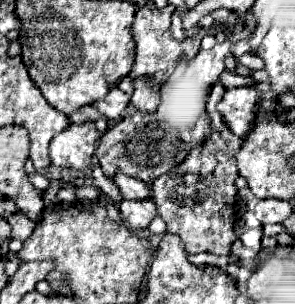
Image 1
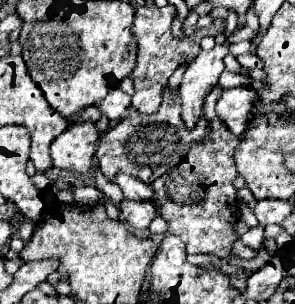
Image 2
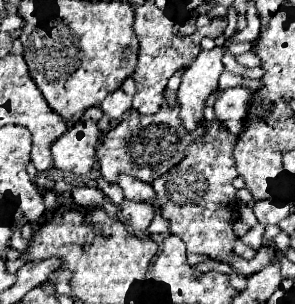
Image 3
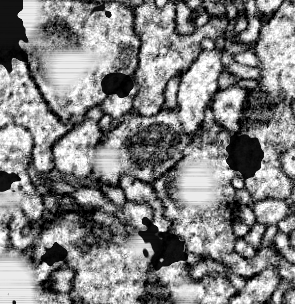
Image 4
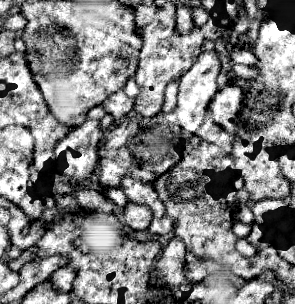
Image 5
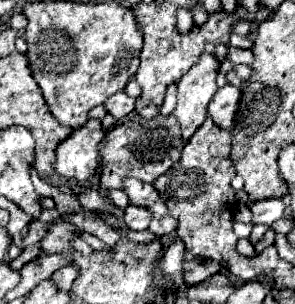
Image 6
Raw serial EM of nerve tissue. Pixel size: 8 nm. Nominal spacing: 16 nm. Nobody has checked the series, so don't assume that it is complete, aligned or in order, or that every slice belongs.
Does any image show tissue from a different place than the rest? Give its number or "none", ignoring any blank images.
none

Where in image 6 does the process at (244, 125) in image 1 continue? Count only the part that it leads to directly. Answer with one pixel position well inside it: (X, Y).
(221, 109)

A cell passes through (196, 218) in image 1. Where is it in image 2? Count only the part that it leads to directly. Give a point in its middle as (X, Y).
(197, 198)

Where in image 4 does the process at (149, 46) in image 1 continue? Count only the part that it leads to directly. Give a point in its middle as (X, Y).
(164, 54)

